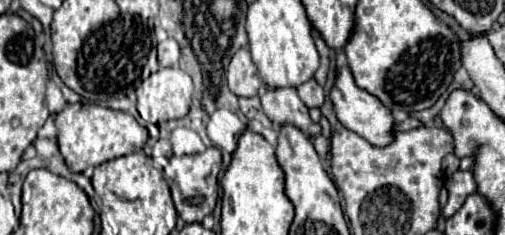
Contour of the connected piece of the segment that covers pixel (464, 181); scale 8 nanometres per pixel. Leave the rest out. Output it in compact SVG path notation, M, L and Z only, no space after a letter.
M455 171L453 175L449 175L445 179L445 187L449 191L449 201L443 209L445 217L455 215L461 209L461 205L465 203L465 199L477 191L477 185L475 185L471 171Z

